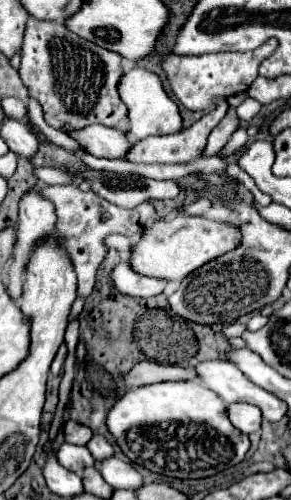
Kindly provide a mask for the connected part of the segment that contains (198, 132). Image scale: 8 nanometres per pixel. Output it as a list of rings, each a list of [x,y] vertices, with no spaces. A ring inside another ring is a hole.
[[[220,101],[214,111],[206,113],[188,129],[136,141],[134,149],[130,149],[130,157],[126,159],[132,163],[190,163],[198,159],[206,147],[210,131],[226,115],[228,107],[228,101]]]

